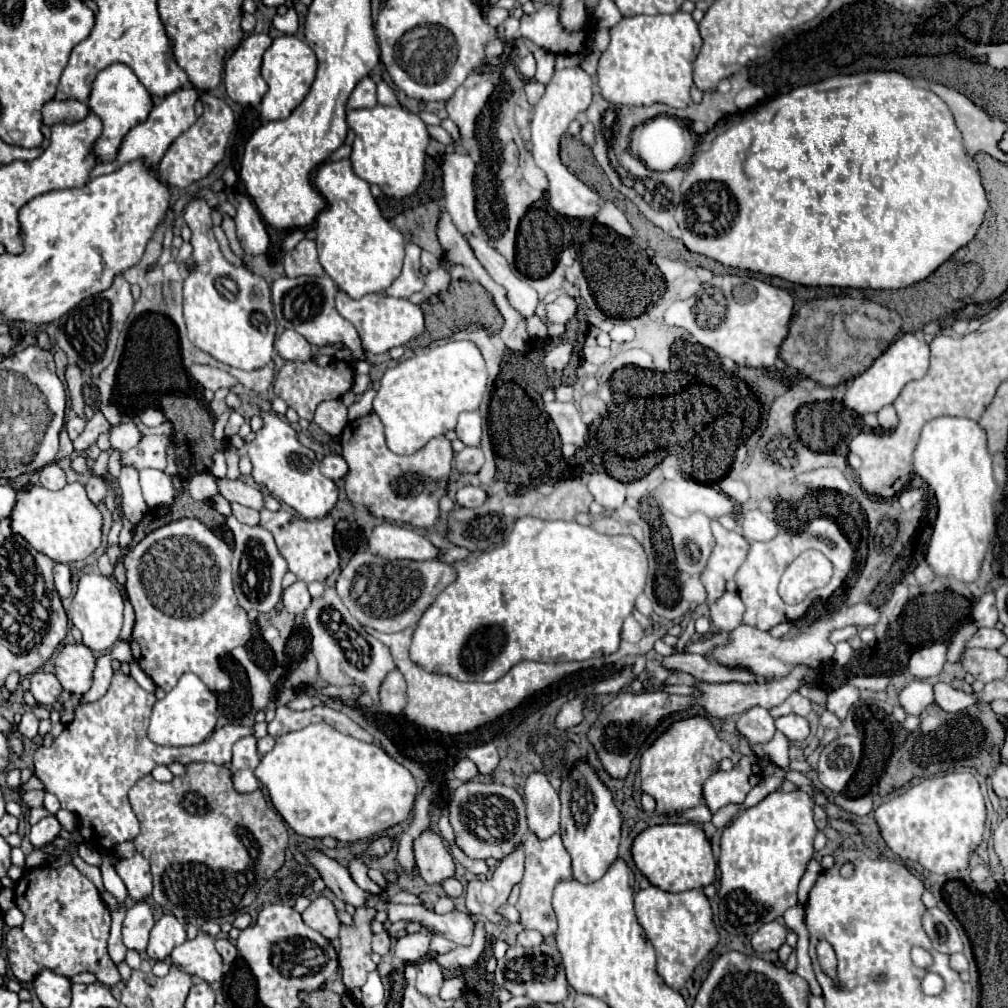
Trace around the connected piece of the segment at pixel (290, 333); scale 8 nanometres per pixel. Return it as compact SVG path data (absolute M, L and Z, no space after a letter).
M285 330L277 342L275 350L285 360L309 360L311 358L311 344L295 330Z

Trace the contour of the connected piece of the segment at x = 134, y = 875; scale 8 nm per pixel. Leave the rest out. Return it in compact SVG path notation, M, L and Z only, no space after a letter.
M135 854L133 858L127 858L127 860L119 860L117 862L117 874L125 882L129 896L135 902L147 900L151 896L149 862L141 854Z

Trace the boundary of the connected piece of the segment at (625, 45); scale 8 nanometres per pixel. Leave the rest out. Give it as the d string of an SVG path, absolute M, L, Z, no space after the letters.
M683 10L675 14L623 18L611 28L611 44L599 60L597 84L601 96L611 104L651 106L661 102L673 108L685 108L691 102L691 64L699 48L701 36L697 22Z

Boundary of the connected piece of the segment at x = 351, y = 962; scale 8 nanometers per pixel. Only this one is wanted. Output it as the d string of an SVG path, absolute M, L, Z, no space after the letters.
M341 926L339 966L347 988L363 986L367 982L367 974L375 970L371 960L371 936L373 934L351 934L351 926Z

